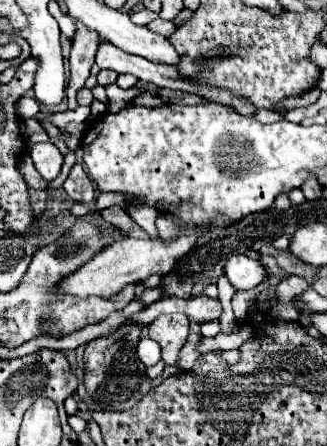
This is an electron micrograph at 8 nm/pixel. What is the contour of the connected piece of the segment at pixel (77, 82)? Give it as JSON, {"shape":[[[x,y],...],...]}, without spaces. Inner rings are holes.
{"shape":[[[77,20],[75,24],[77,24],[77,46],[73,44],[73,50],[70,51],[70,79],[66,90],[69,110],[75,110],[78,107],[77,90],[89,78],[89,70],[95,64],[97,44],[101,44],[101,36],[97,36],[97,32],[93,32],[91,28],[85,28]]]}

